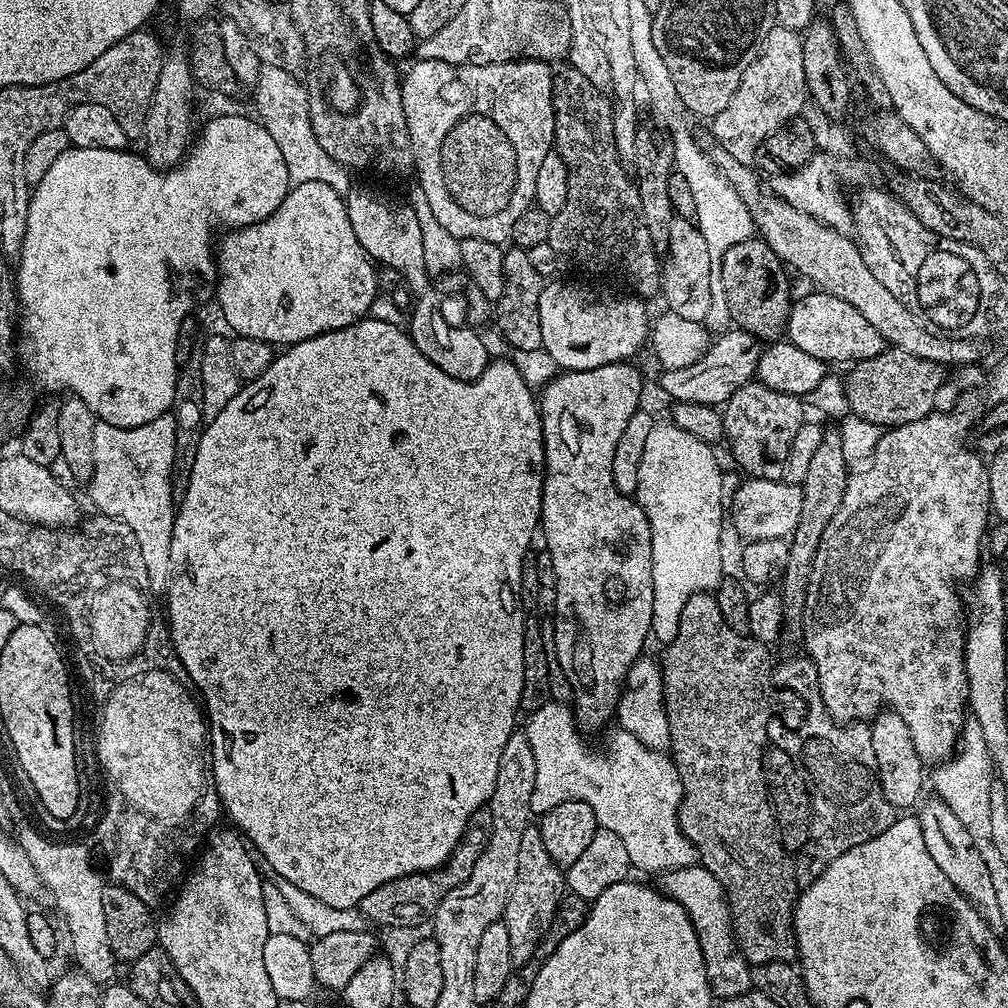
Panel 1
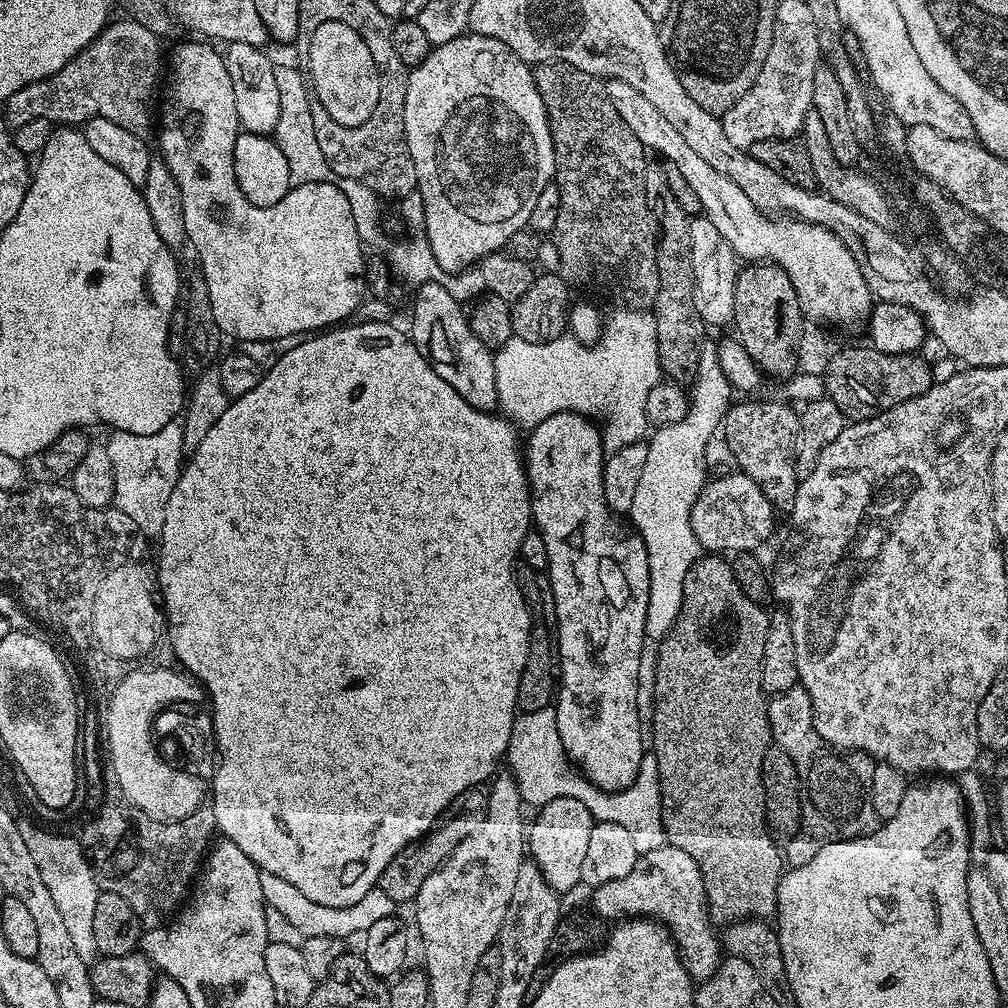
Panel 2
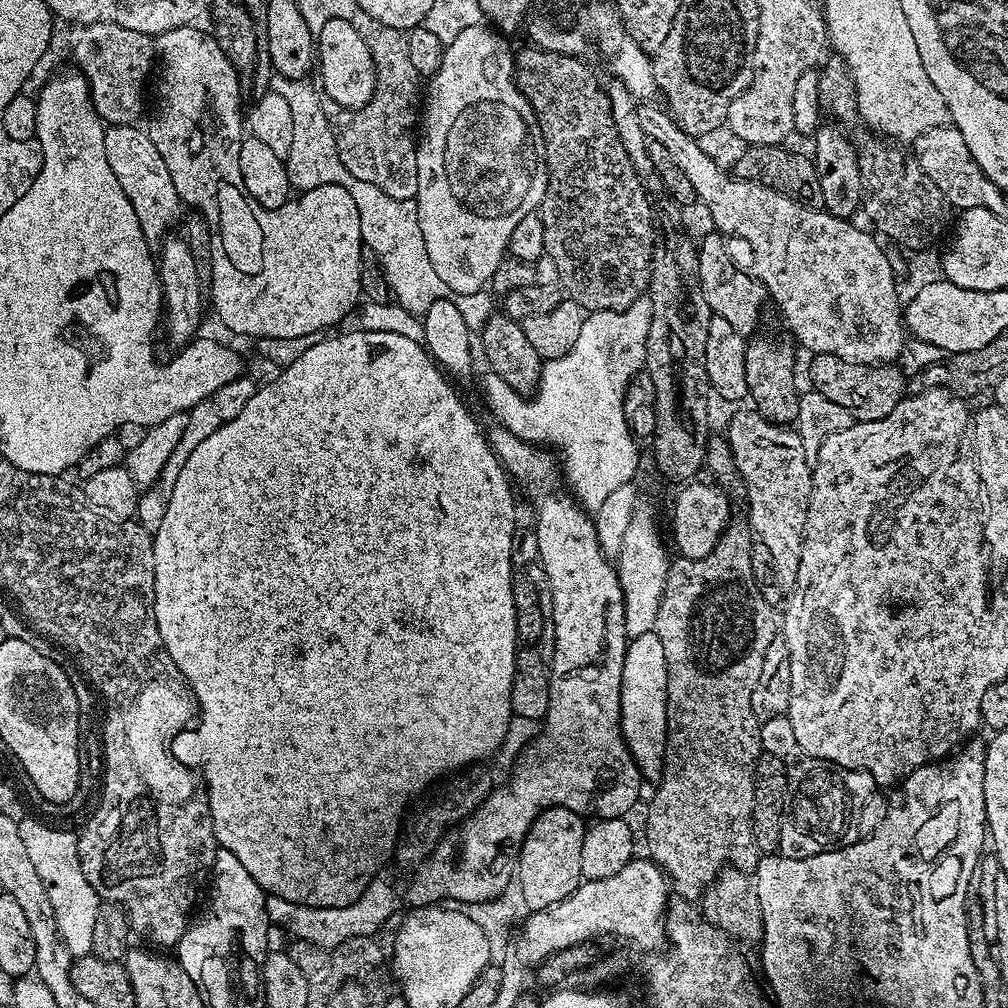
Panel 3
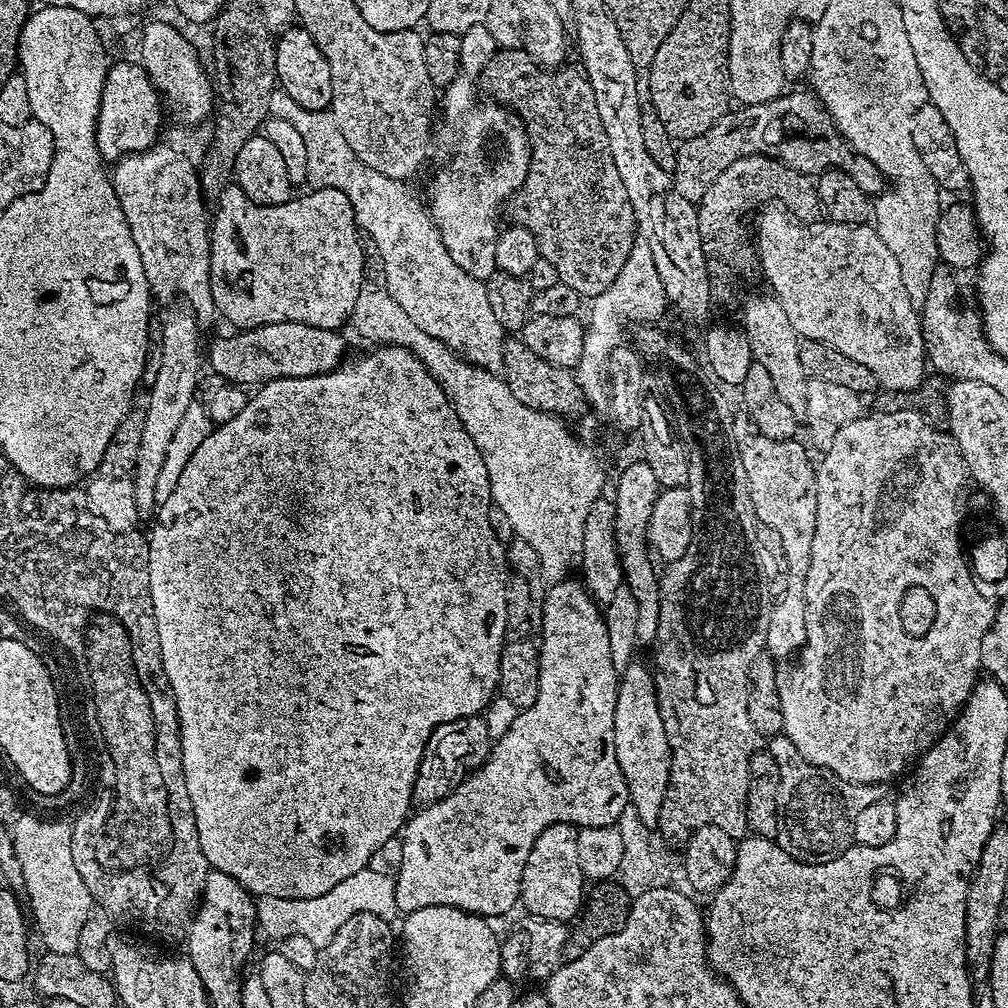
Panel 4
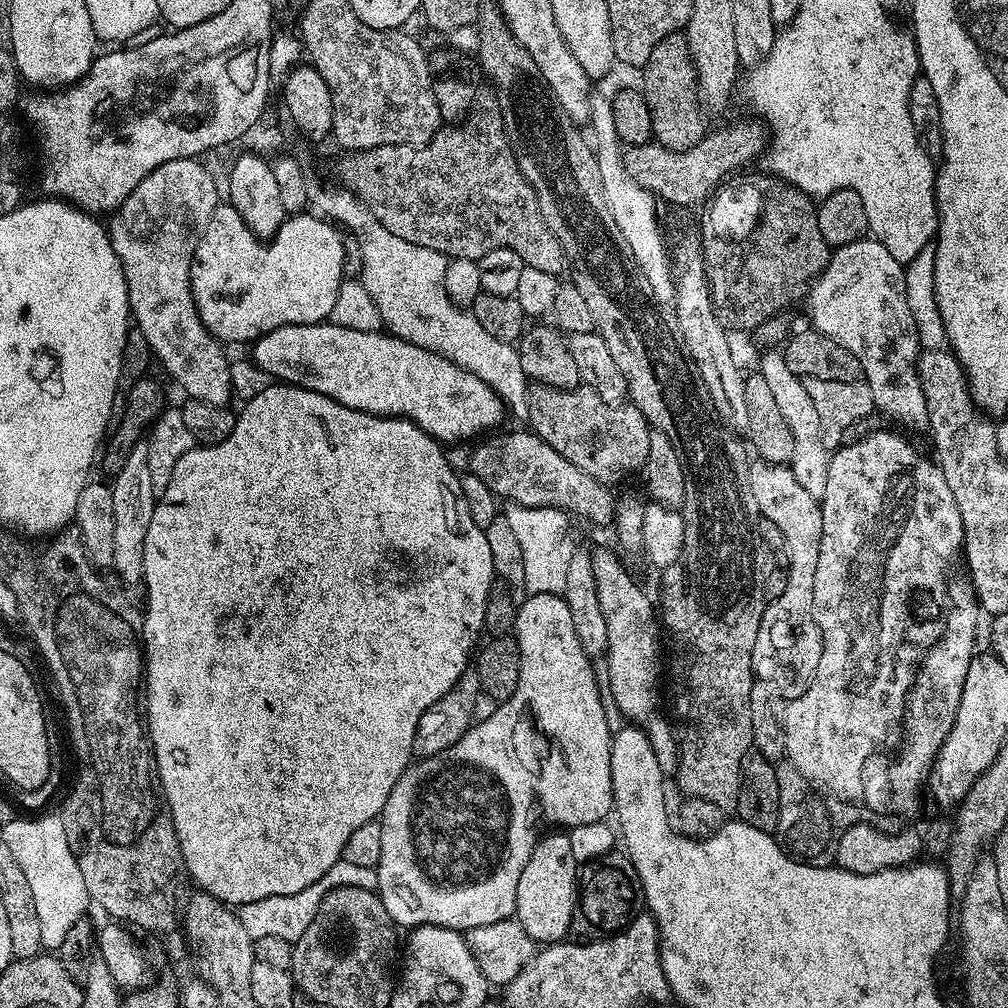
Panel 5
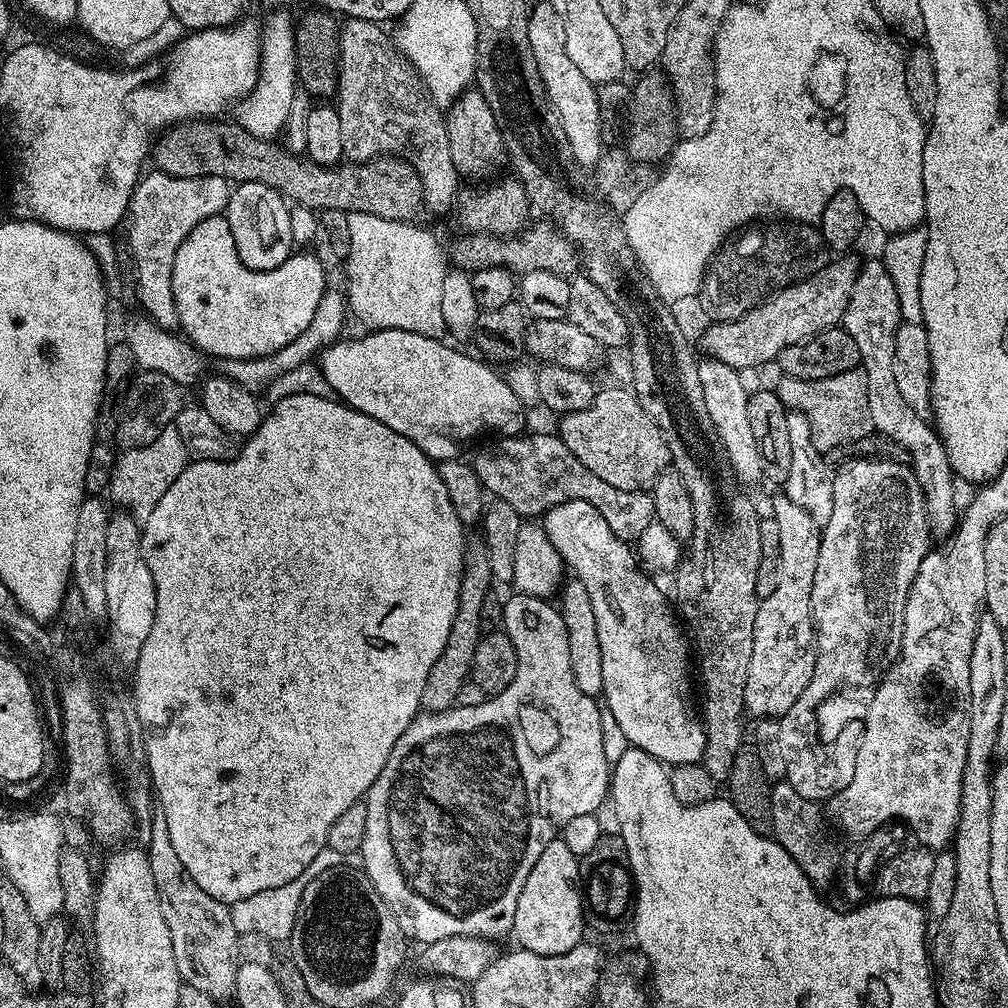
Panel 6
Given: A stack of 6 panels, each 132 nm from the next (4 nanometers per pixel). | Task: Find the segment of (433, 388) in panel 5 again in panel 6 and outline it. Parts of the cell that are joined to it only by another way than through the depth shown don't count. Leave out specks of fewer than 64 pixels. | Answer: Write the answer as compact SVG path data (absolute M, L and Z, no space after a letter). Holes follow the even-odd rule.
M368 330L363 334L361 340L350 341L348 348L332 346L319 353L318 365L326 382L349 408L390 426L390 430L398 430L402 438L410 438L410 442L434 462L457 459L461 455L460 447L480 431L500 432L496 434L501 437L518 436L525 431L526 409L507 379L500 377L491 363L475 355L467 356L451 348L456 347L451 343L443 344L443 339L414 334L410 330Z

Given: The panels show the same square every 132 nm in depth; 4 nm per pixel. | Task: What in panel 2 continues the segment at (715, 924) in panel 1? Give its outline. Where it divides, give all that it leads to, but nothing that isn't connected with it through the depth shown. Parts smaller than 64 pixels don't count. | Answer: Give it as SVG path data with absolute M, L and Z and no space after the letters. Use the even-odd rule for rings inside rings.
M666 842L658 846L658 850L641 852L634 862L634 870L630 870L626 878L617 878L614 882L606 882L602 886L591 889L590 895L592 895L593 908L591 911L601 921L623 922L629 918L647 918L655 920L657 924L663 924L672 933L672 940L676 944L680 960L684 963L684 969L692 981L709 980L720 969L722 940L712 923L711 916L708 915L708 899L702 870L698 870L698 862L694 862L694 858L686 854L686 850L678 850L678 846Z

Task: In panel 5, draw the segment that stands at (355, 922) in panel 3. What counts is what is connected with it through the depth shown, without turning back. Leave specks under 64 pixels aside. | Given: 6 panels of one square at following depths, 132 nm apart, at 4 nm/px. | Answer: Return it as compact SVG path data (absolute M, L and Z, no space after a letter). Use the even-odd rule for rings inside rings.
M341 858L337 864L330 866L330 870L326 870L322 878L318 878L318 882L314 882L314 886L306 886L306 890L298 890L298 894L278 894L274 898L258 898L258 902L239 905L238 915L246 934L250 934L253 941L258 938L286 938L294 942L302 938L310 922L314 922L314 914L318 914L318 906L325 894L332 888L346 886L375 889L375 868L353 866Z

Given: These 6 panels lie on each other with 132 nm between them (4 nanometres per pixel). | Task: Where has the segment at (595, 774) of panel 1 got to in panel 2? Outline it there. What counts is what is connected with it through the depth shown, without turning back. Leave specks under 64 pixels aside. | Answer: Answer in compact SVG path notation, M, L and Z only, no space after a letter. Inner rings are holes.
M549 706L533 712L520 712L516 721L512 723L512 733L506 753L506 764L509 764L510 775L518 782L518 794L525 805L533 804L533 809L539 810L546 802L554 802L554 798L578 798L586 810L590 810L593 821L614 822L623 826L630 834L630 838L637 854L658 850L658 846L666 843L664 839L664 827L662 826L662 794L660 793L660 775L658 774L658 762L655 755L645 755L640 772L634 778L630 786L626 786L620 792L603 792L598 786L594 786L570 763L564 752L564 747L558 734L558 722L556 721L556 709Z

